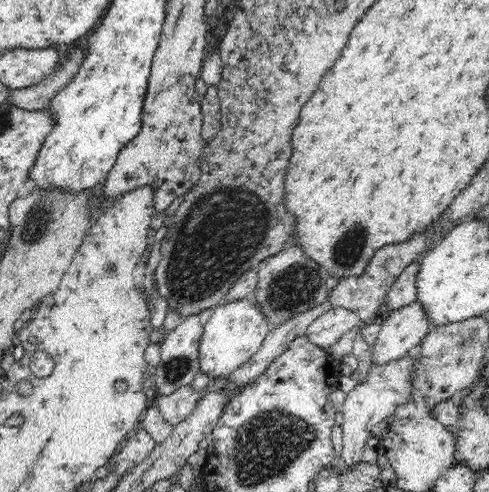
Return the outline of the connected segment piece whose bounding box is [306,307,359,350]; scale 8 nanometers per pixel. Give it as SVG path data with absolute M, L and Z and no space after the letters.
M333 308L310 324L306 336L319 348L328 350L339 338L358 326L359 316L347 308Z

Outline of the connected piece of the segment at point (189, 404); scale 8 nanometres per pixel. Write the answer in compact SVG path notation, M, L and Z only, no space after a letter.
M186 385L168 396L158 395L151 403L160 409L160 413L169 424L176 426L194 412L198 400L204 398L208 390L195 390L193 386Z

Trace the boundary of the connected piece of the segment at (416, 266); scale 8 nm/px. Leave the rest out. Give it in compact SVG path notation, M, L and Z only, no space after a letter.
M420 260L413 261L402 269L398 280L390 286L390 290L386 294L386 300L383 303L384 316L388 310L400 308L418 299L416 290L418 272L420 272Z

